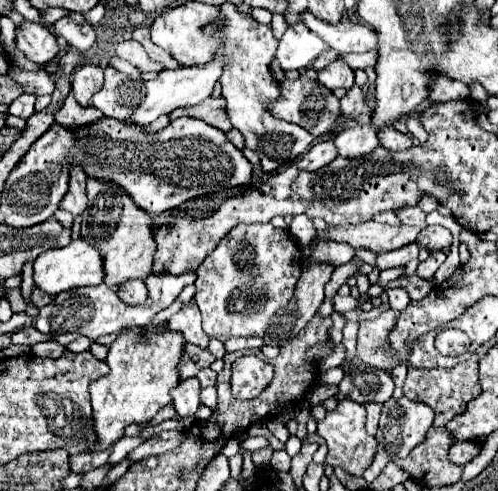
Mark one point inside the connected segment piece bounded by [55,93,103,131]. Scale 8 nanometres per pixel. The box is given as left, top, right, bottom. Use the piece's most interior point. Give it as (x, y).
(71, 116)

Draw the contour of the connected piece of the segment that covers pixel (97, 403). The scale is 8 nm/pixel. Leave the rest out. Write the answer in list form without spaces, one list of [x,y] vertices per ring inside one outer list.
[[[149,325],[149,329],[153,329],[153,333],[147,333],[145,337],[135,335],[133,329],[121,331],[111,343],[109,355],[105,359],[111,371],[105,377],[91,381],[89,385],[97,451],[105,451],[113,443],[117,443],[125,435],[127,425],[145,425],[147,421],[151,421],[159,409],[171,403],[169,391],[179,385],[177,361],[183,353],[185,339],[179,333],[169,333],[169,329],[159,333],[159,327],[155,325]]]

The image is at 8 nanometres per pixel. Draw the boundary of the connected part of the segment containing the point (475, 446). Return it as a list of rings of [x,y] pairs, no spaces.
[[[475,441],[453,443],[453,447],[449,449],[449,461],[455,463],[455,465],[465,465],[473,457],[477,457],[479,451],[481,451],[481,443],[475,443]]]

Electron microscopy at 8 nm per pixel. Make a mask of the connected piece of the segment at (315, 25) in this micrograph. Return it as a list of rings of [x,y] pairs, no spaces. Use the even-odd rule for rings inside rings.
[[[305,9],[301,13],[301,21],[303,25],[307,25],[307,29],[319,35],[331,49],[335,49],[341,55],[343,53],[365,53],[365,51],[377,49],[377,37],[373,35],[373,29],[359,25],[359,23],[355,25],[349,19],[343,19],[341,23],[331,25],[331,23],[325,23],[313,17],[313,13]]]

